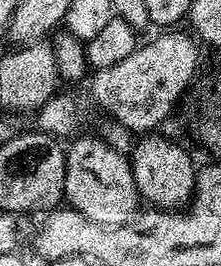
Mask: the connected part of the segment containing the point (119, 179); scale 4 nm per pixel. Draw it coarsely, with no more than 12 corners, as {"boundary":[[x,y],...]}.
{"boundary":[[101,137],[65,148],[64,199],[88,221],[139,214],[127,156]]}

